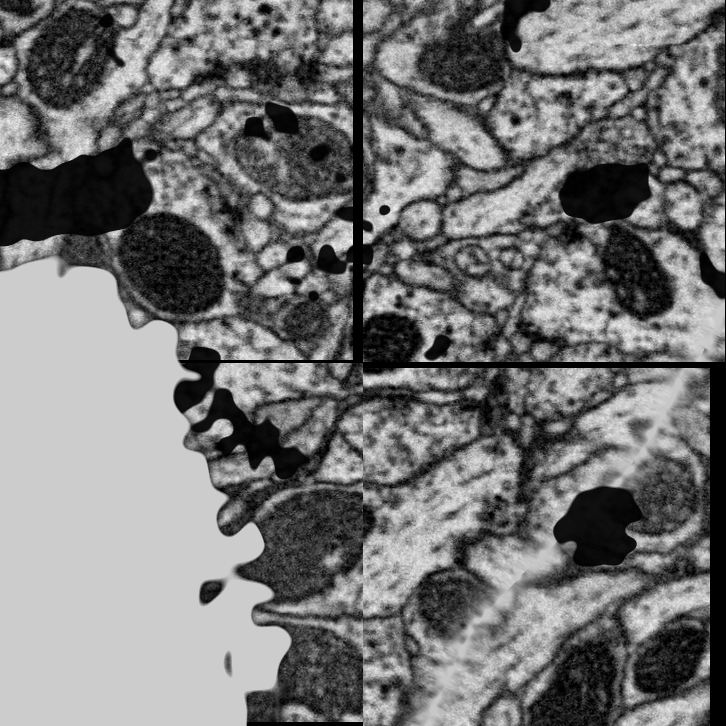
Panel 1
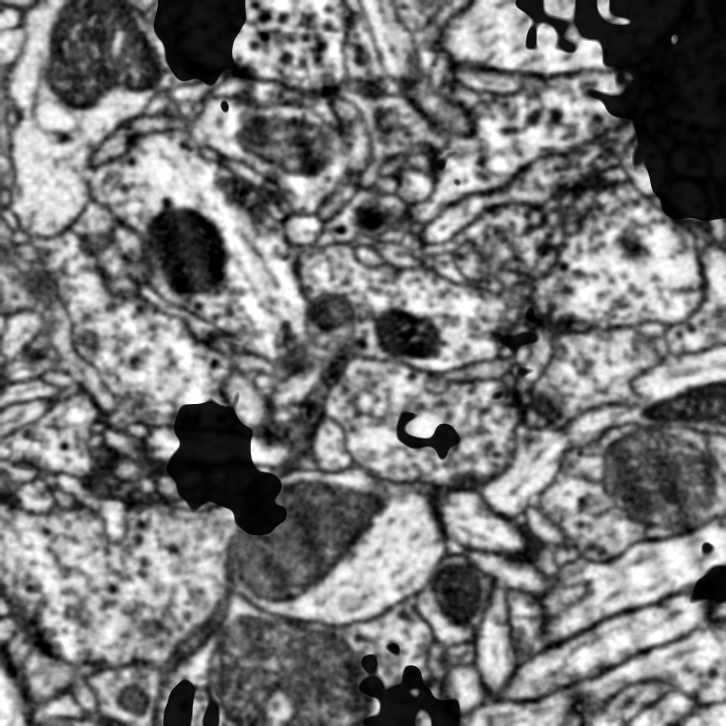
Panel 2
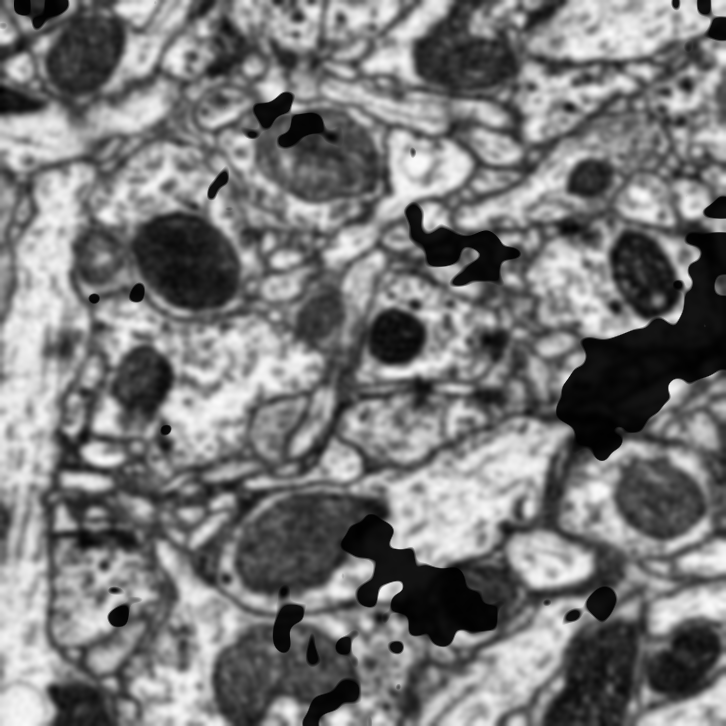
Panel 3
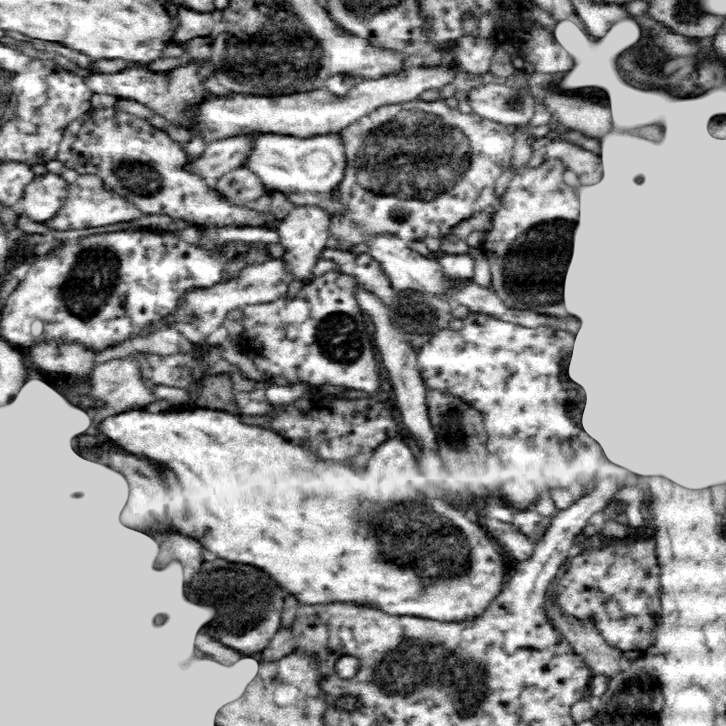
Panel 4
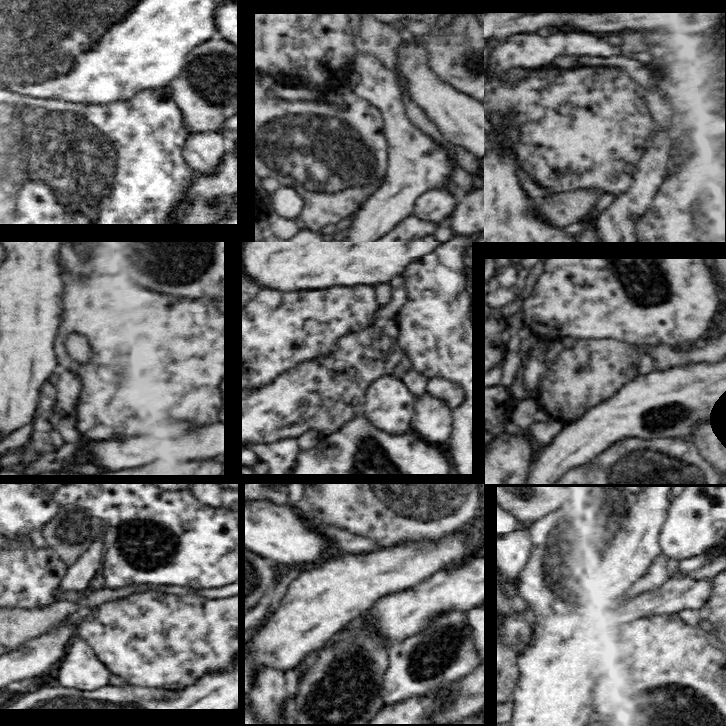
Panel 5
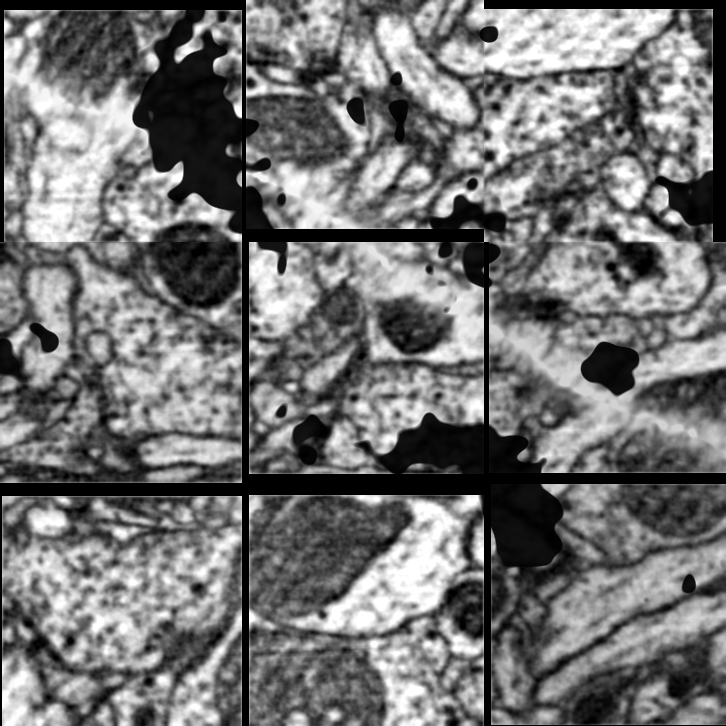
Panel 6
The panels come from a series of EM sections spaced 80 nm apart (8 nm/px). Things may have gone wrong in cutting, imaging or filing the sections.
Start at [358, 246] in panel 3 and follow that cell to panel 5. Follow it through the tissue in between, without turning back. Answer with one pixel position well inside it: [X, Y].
[416, 164]

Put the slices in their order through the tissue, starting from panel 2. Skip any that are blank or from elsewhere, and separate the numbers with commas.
2, 6, 5, 1, 3, 4

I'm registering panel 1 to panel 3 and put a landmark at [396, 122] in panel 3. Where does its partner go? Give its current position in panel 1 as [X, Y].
[390, 128]

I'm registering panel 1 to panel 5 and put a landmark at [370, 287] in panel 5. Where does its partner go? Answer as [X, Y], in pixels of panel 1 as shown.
[621, 74]

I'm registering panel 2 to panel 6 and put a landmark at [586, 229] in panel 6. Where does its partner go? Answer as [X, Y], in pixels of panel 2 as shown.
[607, 225]

